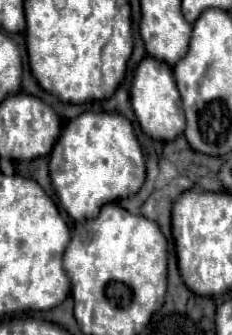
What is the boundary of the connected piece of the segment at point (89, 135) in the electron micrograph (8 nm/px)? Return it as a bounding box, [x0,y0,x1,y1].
[49,113,145,221]

